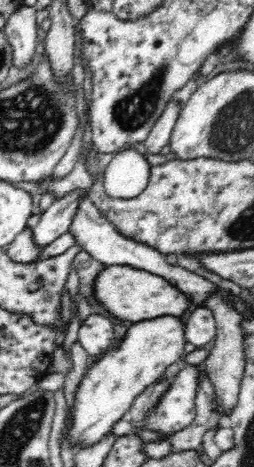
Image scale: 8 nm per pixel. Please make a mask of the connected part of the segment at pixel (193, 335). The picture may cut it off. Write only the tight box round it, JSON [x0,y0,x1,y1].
[185,307,216,348]

